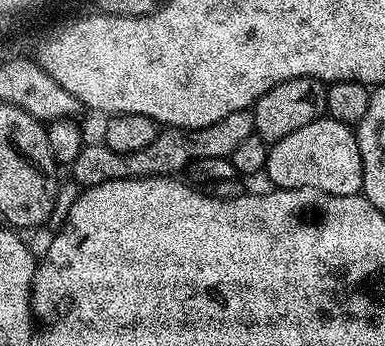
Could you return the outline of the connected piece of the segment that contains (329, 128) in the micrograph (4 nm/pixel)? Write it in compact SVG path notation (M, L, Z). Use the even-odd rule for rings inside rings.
M329 118L308 122L308 126L300 126L300 130L288 134L288 138L280 138L269 145L264 176L274 183L271 185L275 189L311 188L333 196L359 195L362 190L362 163L355 129L349 124L341 124L340 121Z

